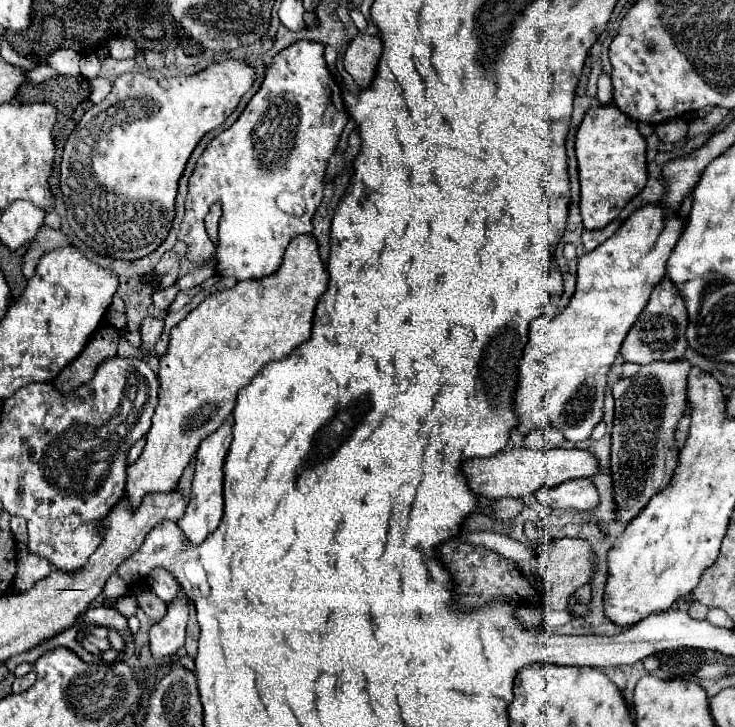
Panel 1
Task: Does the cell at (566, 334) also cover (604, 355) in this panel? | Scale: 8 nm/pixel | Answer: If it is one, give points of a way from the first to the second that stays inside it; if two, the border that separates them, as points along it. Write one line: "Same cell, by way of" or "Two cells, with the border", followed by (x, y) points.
Same cell, by way of (582, 337), (599, 352)

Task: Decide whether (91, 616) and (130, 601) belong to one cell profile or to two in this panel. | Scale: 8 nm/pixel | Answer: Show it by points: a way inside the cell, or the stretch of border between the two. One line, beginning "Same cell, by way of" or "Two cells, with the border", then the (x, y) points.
Two cells, with the border (111, 604), (120, 614), (122, 614), (122, 616), (125, 616), (127, 619)

